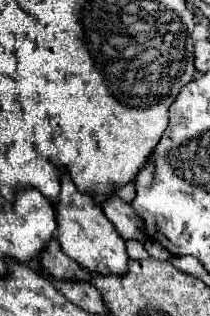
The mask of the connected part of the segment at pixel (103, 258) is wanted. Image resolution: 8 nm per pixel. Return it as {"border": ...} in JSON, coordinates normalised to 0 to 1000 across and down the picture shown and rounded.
{"border":[[[300,551],[290,563],[290,620],[262,658],[271,658],[271,759],[329,816],[348,816],[376,842],[443,867],[595,873],[614,829],[595,759],[576,759],[567,734],[510,696],[490,665],[462,646],[443,646],[443,633],[424,633],[414,614],[386,614],[319,551]]]}

